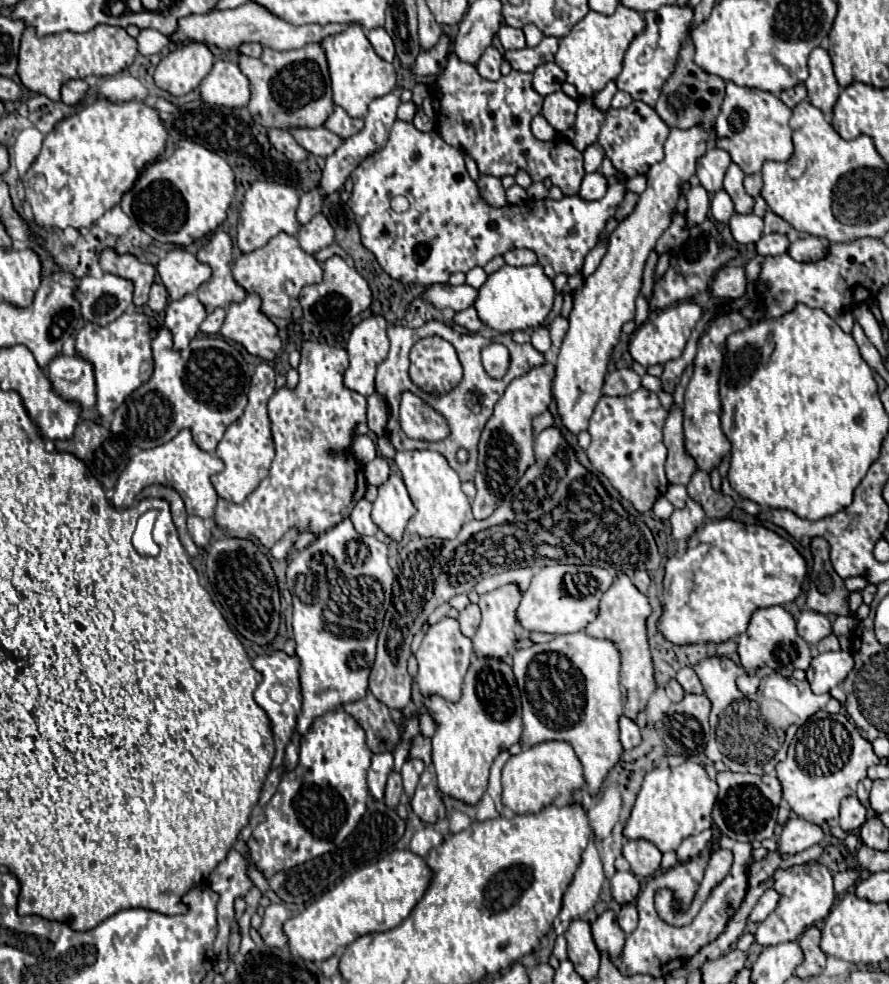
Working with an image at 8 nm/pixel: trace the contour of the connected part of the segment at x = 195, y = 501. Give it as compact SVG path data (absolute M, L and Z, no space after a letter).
M182 429L172 441L164 443L164 445L158 445L154 449L146 449L146 451L140 451L136 453L128 465L124 467L124 471L120 473L118 481L116 481L116 487L114 487L114 497L112 497L112 505L116 509L122 509L122 507L130 507L134 503L134 497L148 485L154 485L154 483L160 483L160 485L166 485L166 487L172 487L180 493L182 501L184 501L184 507L186 507L186 513L188 515L198 515L202 517L204 521L212 519L214 515L214 507L216 507L216 501L218 501L218 495L210 483L210 477L214 473L220 473L224 469L224 463L214 455L214 453L206 453L202 451L188 429Z

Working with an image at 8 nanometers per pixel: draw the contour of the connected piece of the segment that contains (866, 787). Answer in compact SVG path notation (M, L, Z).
M862 779L860 783L858 783L858 799L860 799L860 803L870 811L870 803L868 803L868 793L870 793L870 787L872 787L872 779Z

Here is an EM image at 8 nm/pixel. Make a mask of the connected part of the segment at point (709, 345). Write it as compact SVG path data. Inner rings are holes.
M728 311L726 315L720 315L714 321L714 325L704 333L702 347L698 343L698 353L694 359L694 375L684 393L684 409L682 409L682 413L684 413L684 447L686 447L686 453L696 461L696 467L706 473L716 469L722 463L722 459L730 453L730 443L720 429L722 405L720 405L720 395L718 395L724 341L730 333L740 331L748 325L750 325L750 321L746 321L738 311Z

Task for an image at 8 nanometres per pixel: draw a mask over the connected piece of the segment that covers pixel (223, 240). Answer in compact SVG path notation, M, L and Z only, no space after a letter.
M216 231L206 247L200 247L198 261L212 269L212 277L196 291L206 311L228 307L230 303L242 303L246 291L232 277L232 239L224 231Z

